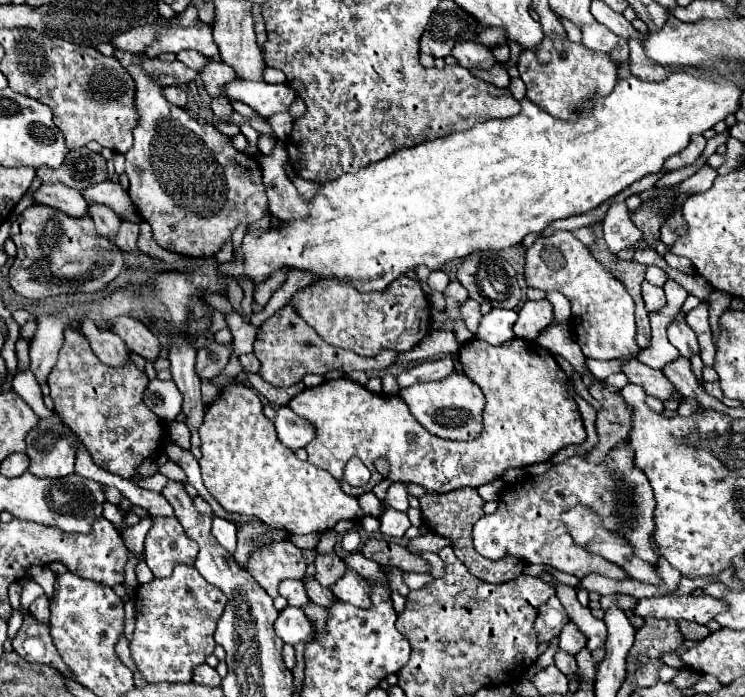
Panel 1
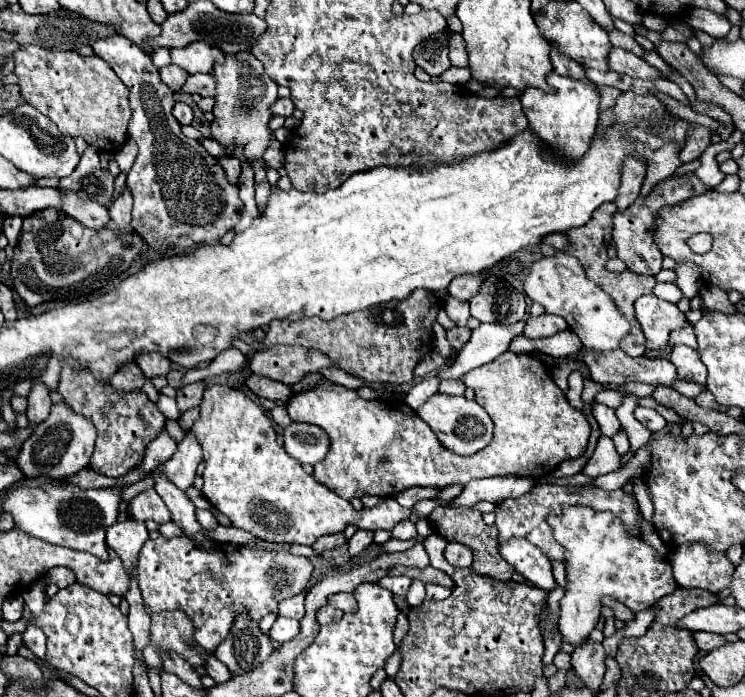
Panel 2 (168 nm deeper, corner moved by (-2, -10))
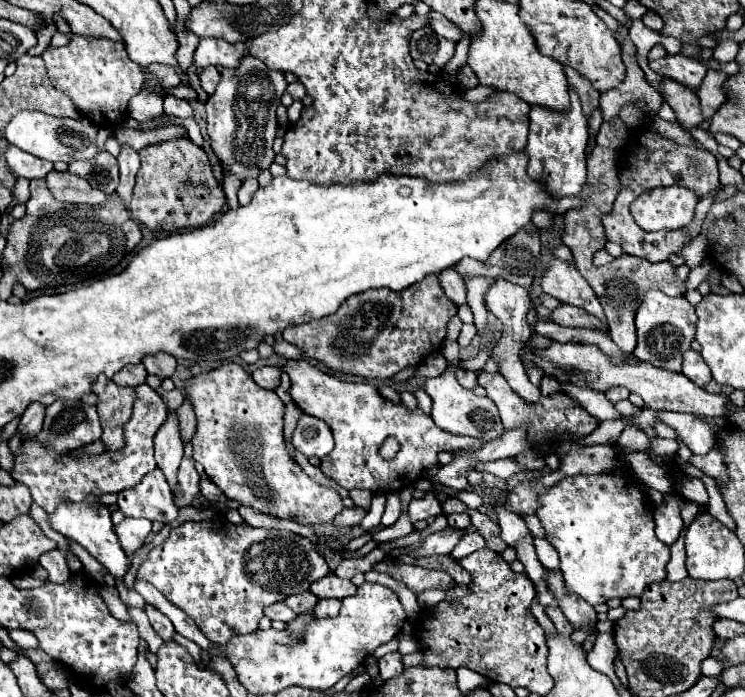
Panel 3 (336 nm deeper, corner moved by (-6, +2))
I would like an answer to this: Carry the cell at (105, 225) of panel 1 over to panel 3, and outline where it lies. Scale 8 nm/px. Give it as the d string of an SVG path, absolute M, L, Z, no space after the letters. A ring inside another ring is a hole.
M52 170L46 176L48 190L56 200L70 202L70 204L90 204L90 206L100 206L106 202L106 194L98 192L98 188L92 188L86 180L72 172L58 172Z

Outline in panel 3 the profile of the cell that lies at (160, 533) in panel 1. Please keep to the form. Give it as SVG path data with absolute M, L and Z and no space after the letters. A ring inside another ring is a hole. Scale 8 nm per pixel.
M214 512L212 518L202 522L184 522L170 530L170 536L148 552L148 558L138 570L140 580L148 580L158 588L166 600L186 612L202 634L214 644L226 644L236 634L248 634L258 628L262 610L274 602L284 602L292 594L306 592L312 582L328 574L326 560L314 550L310 540L288 530L252 528L248 524L232 524L226 514Z

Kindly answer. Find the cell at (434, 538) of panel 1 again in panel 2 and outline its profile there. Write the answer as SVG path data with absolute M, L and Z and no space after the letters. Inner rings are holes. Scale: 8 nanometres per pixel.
M448 542L446 550L444 550L444 556L452 566L458 566L458 568L466 568L466 566L472 564L470 548L466 548L466 546L458 544L458 542Z

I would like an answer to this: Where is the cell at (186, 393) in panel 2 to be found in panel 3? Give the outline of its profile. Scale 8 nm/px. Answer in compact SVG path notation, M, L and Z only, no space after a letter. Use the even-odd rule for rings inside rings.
M182 402L182 406L176 410L178 418L180 418L180 434L182 434L182 442L188 444L196 432L196 416L194 410L190 408L190 402Z

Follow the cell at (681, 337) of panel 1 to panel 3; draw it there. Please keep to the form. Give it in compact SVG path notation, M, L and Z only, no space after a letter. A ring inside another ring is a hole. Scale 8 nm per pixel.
M694 350L684 352L682 374L684 374L684 376L688 376L694 384L698 384L698 386L702 386L702 388L712 380L712 376L710 376L710 368L706 368L706 364L704 364L702 356L700 356L700 354L696 354Z

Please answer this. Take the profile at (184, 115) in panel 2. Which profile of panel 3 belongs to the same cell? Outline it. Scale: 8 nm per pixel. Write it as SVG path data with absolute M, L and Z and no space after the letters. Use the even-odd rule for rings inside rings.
M166 96L164 98L164 114L168 116L178 116L178 118L190 118L192 116L192 108L186 100L174 98L174 96Z

